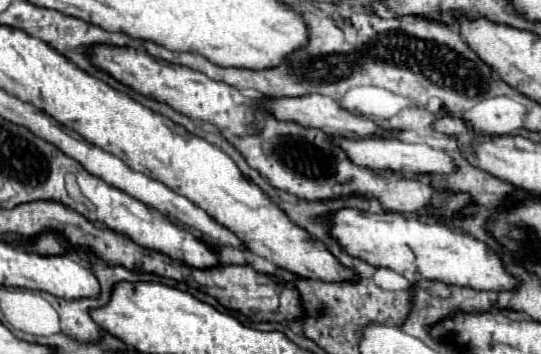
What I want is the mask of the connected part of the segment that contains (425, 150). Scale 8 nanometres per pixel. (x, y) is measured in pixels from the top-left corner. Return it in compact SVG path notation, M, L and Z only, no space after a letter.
M336 137L338 145L346 149L346 155L350 161L356 165L368 167L368 169L392 169L404 175L426 175L426 173L440 173L440 175L452 175L456 173L456 163L450 155L444 151L436 151L428 145L412 145L412 143L402 143L402 141L392 141L392 139L374 139L374 141L346 141L342 137Z

